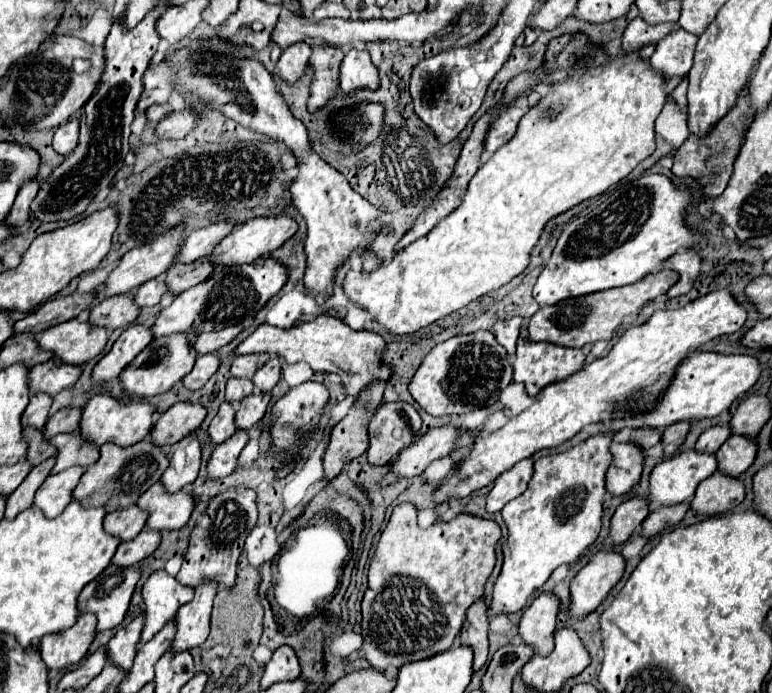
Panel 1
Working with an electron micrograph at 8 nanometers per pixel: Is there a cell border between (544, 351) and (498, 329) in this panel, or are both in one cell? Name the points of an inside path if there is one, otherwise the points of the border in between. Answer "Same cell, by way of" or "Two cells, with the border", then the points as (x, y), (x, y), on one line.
Two cells, with the border (516, 356), (516, 347), (520, 336), (520, 329), (522, 328), (522, 325), (526, 324)

